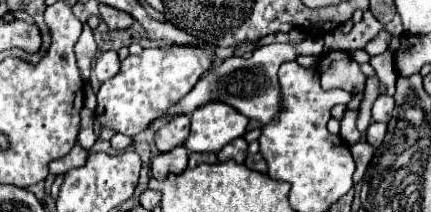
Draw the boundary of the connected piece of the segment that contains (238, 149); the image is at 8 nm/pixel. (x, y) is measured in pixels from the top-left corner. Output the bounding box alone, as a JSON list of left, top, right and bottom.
[218,137,248,163]

